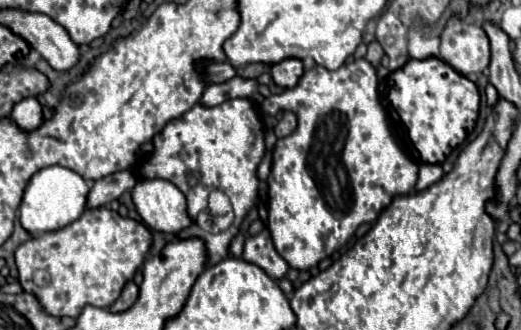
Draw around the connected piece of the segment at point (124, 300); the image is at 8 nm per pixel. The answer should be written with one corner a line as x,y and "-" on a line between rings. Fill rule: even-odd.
127,281
123,291
121,291
121,295
119,295
119,299
109,309
111,311
125,311
137,301
137,295
139,295
139,287
133,281

